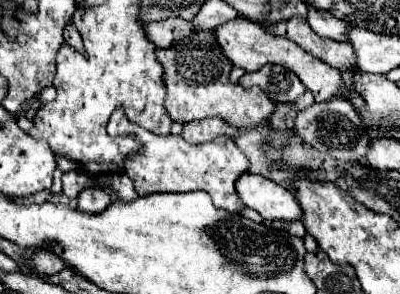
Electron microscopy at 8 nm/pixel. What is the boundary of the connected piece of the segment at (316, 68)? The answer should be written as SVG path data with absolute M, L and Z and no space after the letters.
M238 17L234 21L228 21L228 23L220 25L220 27L216 27L214 31L216 31L218 43L220 43L224 55L228 55L228 59L232 59L234 65L238 65L238 67L242 67L246 71L258 71L266 63L288 67L292 73L296 73L300 77L300 81L306 85L306 89L310 89L314 93L316 101L328 101L340 89L344 89L338 69L334 69L328 63L308 55L306 51L302 51L302 47L298 47L290 39L268 35L268 31L260 23L252 23L252 21L244 19L244 17Z

